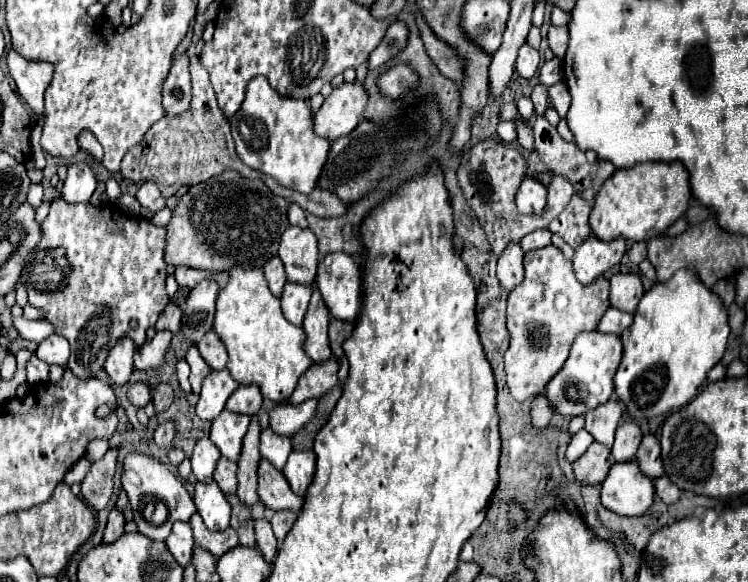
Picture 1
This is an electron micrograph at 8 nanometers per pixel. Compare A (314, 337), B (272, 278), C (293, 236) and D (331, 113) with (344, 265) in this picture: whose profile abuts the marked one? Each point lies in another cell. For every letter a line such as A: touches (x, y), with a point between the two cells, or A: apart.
A: touches (323, 300)
B: apart
C: touches (316, 271)
D: apart

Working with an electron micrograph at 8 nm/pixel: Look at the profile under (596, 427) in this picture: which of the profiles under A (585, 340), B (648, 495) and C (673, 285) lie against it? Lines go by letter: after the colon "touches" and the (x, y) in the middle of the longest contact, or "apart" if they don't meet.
A: touches (598, 405)
B: apart
C: touches (621, 403)

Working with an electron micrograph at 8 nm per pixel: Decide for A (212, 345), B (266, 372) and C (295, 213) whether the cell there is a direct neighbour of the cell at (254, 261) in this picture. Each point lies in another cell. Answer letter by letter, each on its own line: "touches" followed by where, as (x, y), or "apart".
A: apart
B: touches (244, 268)
C: touches (287, 215)

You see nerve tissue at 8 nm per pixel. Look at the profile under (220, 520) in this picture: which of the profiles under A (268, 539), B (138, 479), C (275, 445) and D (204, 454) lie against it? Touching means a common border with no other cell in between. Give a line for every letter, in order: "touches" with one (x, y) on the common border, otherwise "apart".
A: apart
B: touches (194, 502)
C: apart
D: touches (205, 482)

